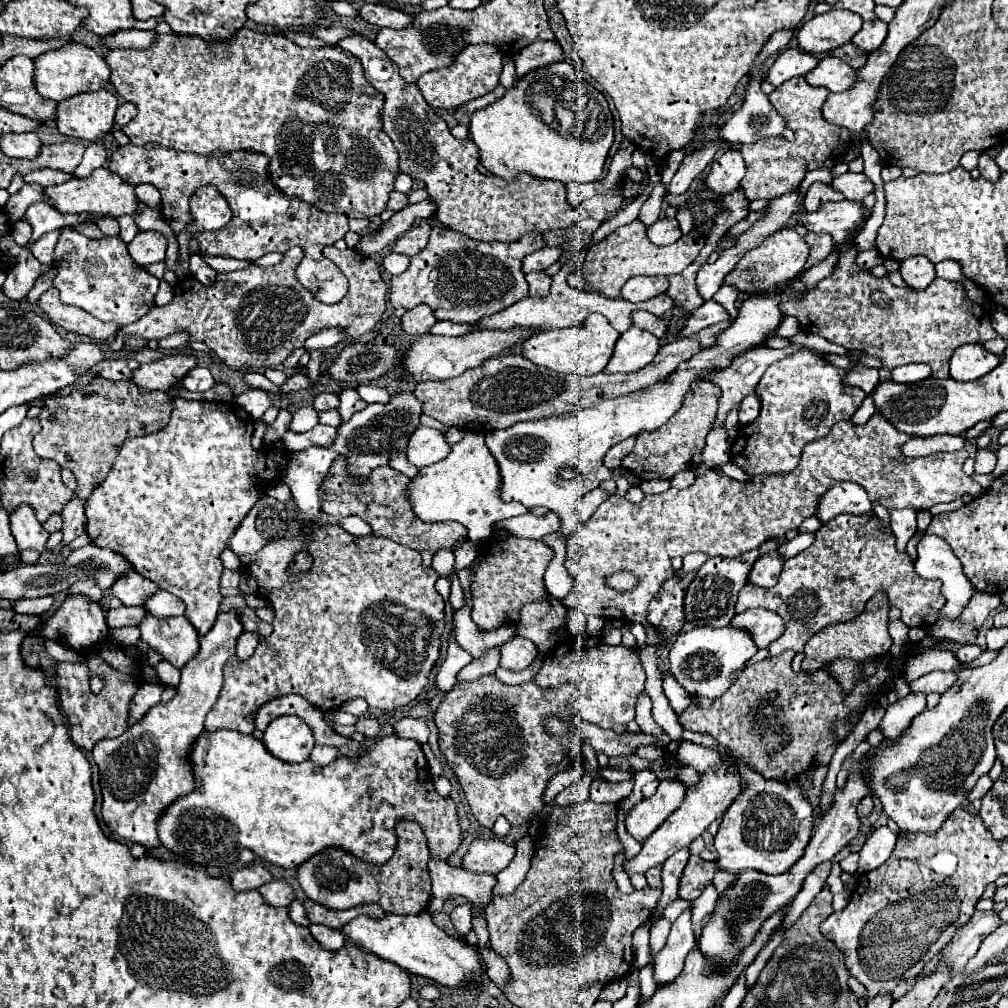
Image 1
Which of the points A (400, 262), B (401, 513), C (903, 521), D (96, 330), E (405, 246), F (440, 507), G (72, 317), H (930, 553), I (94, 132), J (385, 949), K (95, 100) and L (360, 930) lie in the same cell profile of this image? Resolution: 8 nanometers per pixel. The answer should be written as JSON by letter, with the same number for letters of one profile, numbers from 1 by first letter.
{"A":1,"B":2,"C":3,"D":4,"E":5,"F":6,"G":4,"H":7,"I":8,"J":9,"K":8,"L":9}

